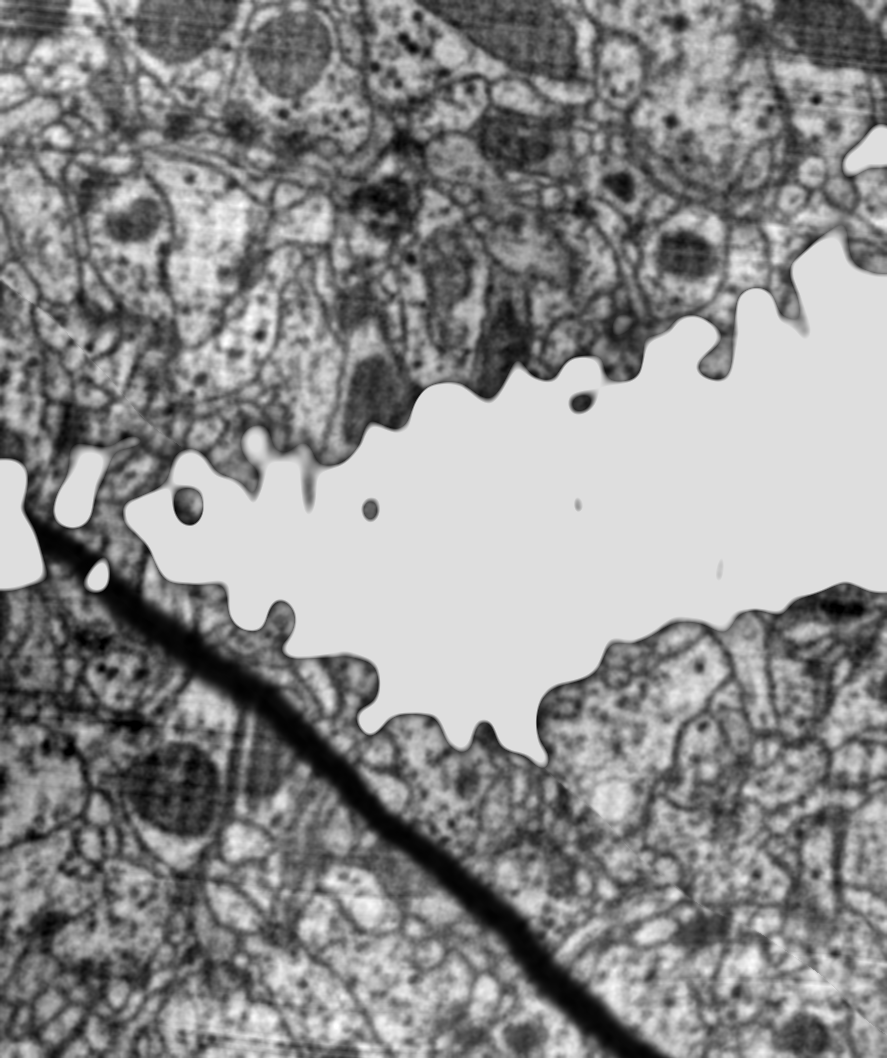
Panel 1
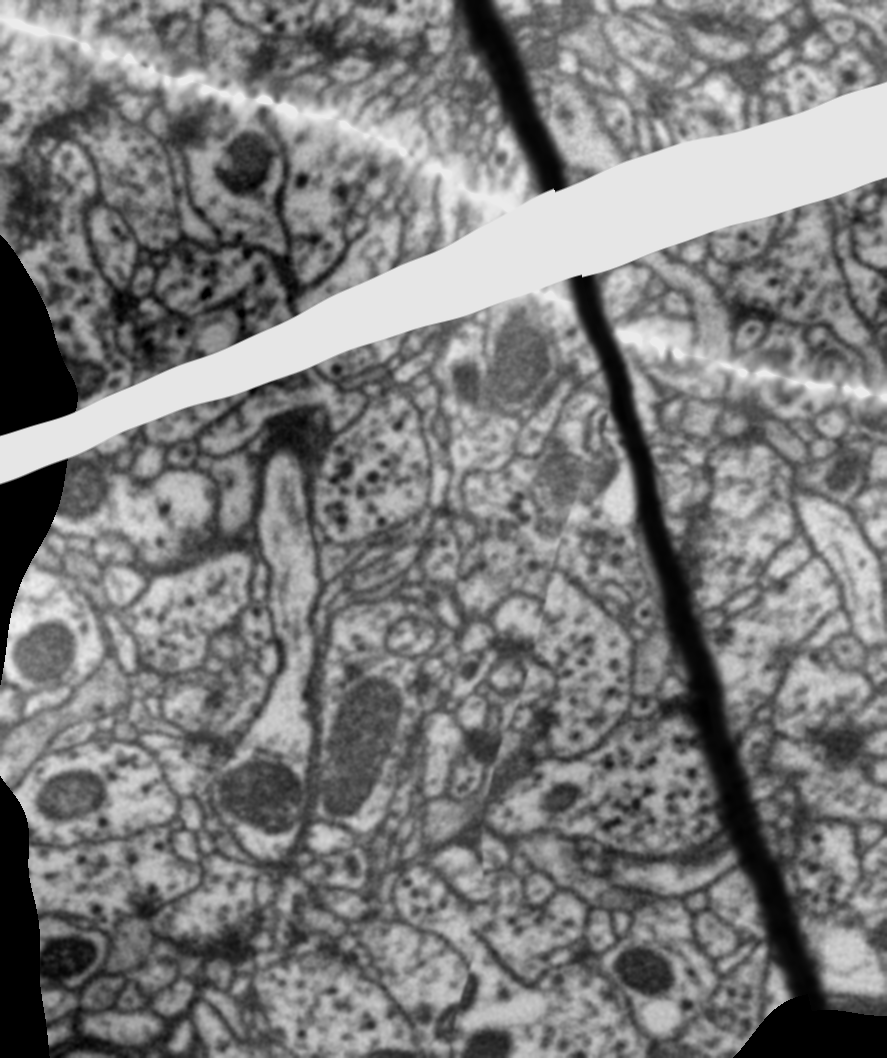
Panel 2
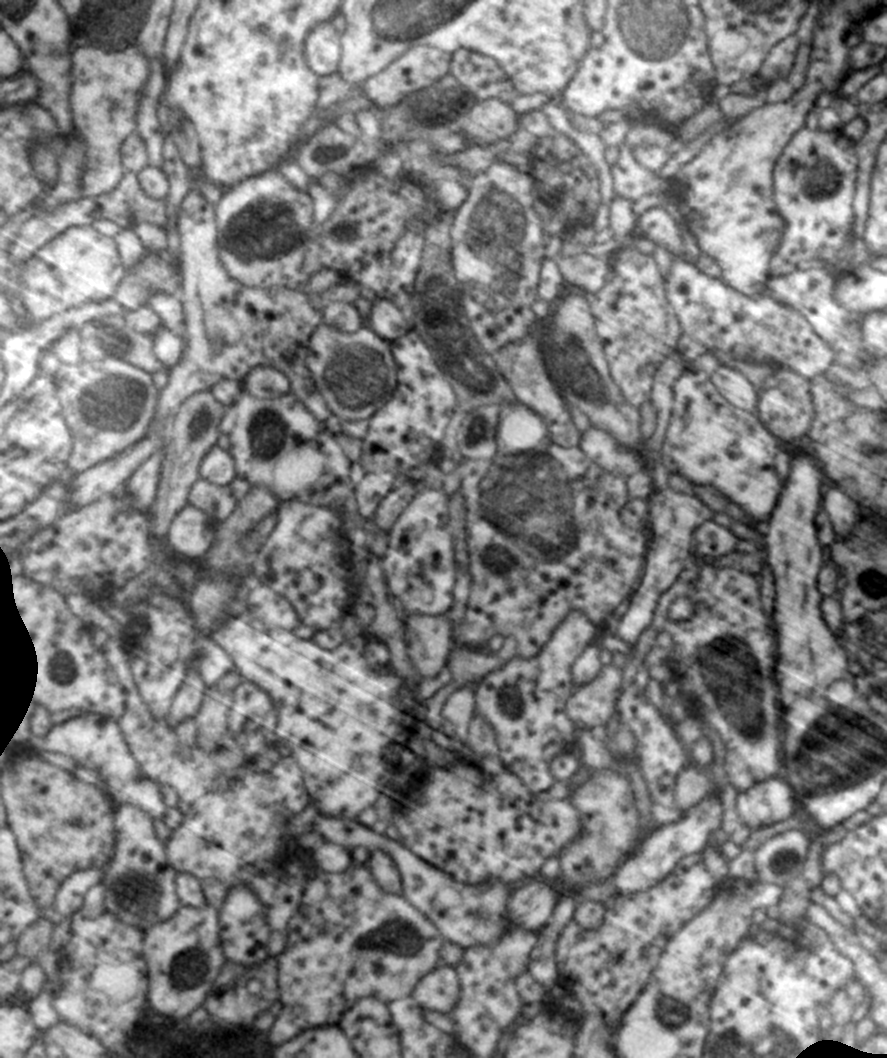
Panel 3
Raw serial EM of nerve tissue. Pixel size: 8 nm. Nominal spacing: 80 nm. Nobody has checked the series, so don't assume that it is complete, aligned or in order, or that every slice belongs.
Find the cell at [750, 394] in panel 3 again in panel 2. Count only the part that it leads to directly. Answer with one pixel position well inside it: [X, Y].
[193, 283]

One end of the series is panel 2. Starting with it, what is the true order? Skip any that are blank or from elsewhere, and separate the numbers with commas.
2, 1, 3

